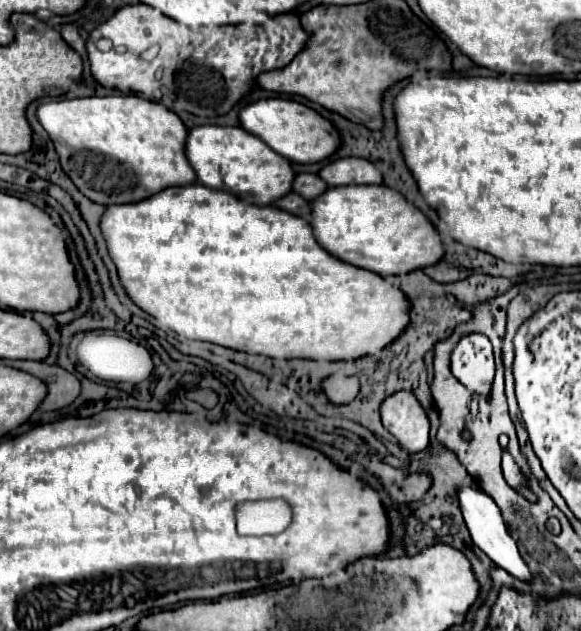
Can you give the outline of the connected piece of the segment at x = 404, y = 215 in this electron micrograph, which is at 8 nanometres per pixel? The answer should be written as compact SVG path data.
M384 185L328 187L312 201L310 227L316 241L332 257L382 277L404 275L412 269L434 265L444 255L442 241L428 217Z

